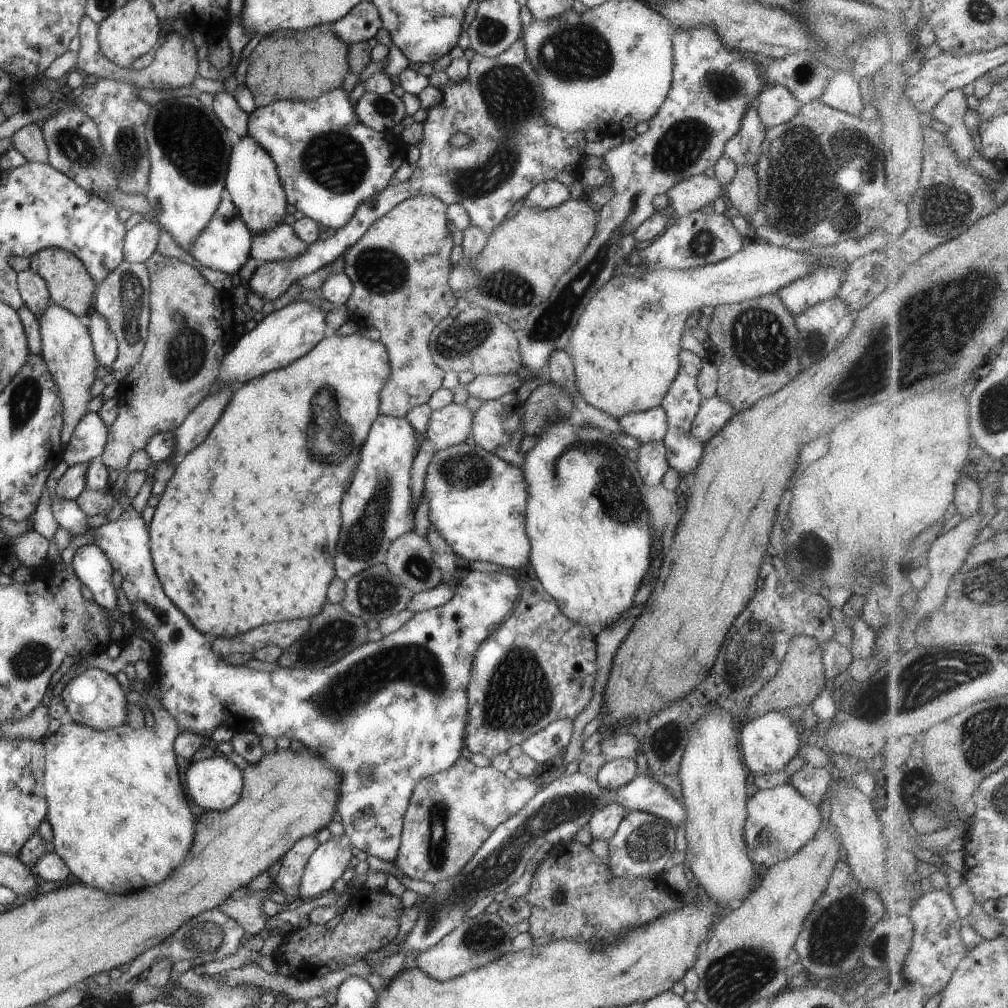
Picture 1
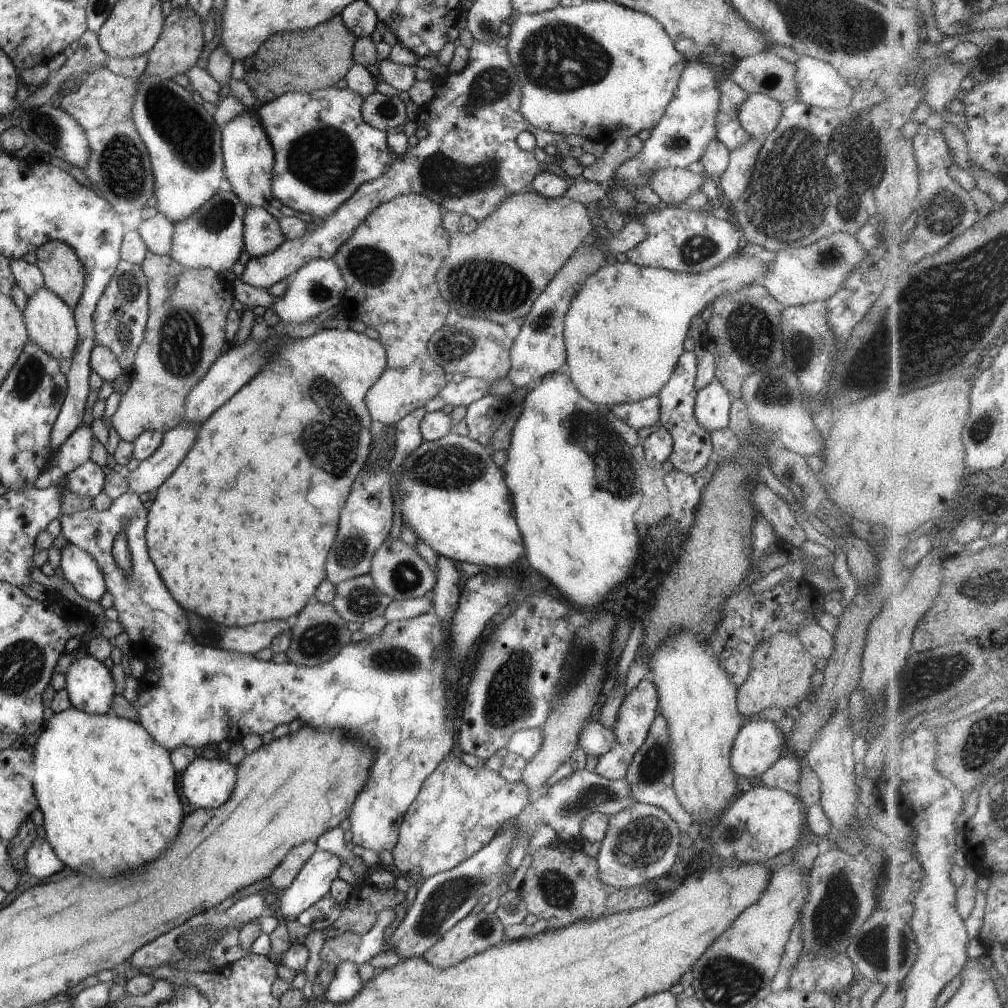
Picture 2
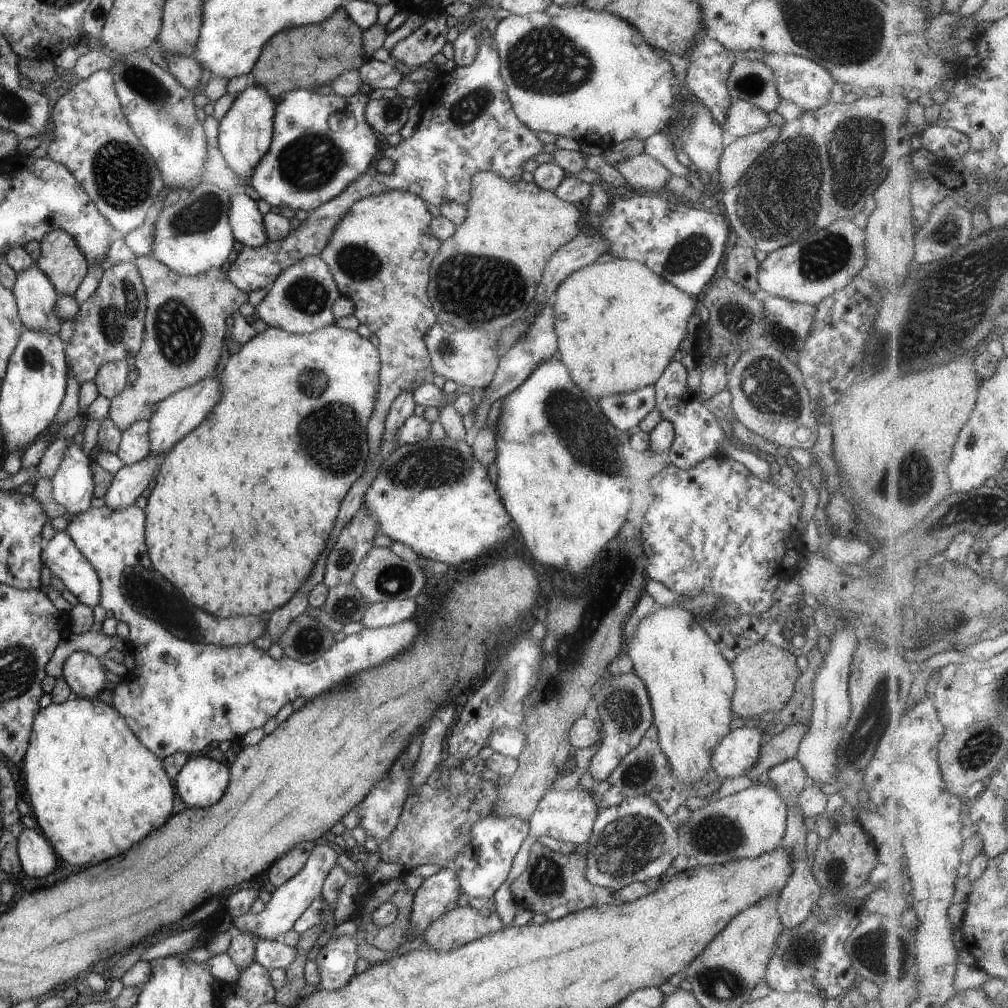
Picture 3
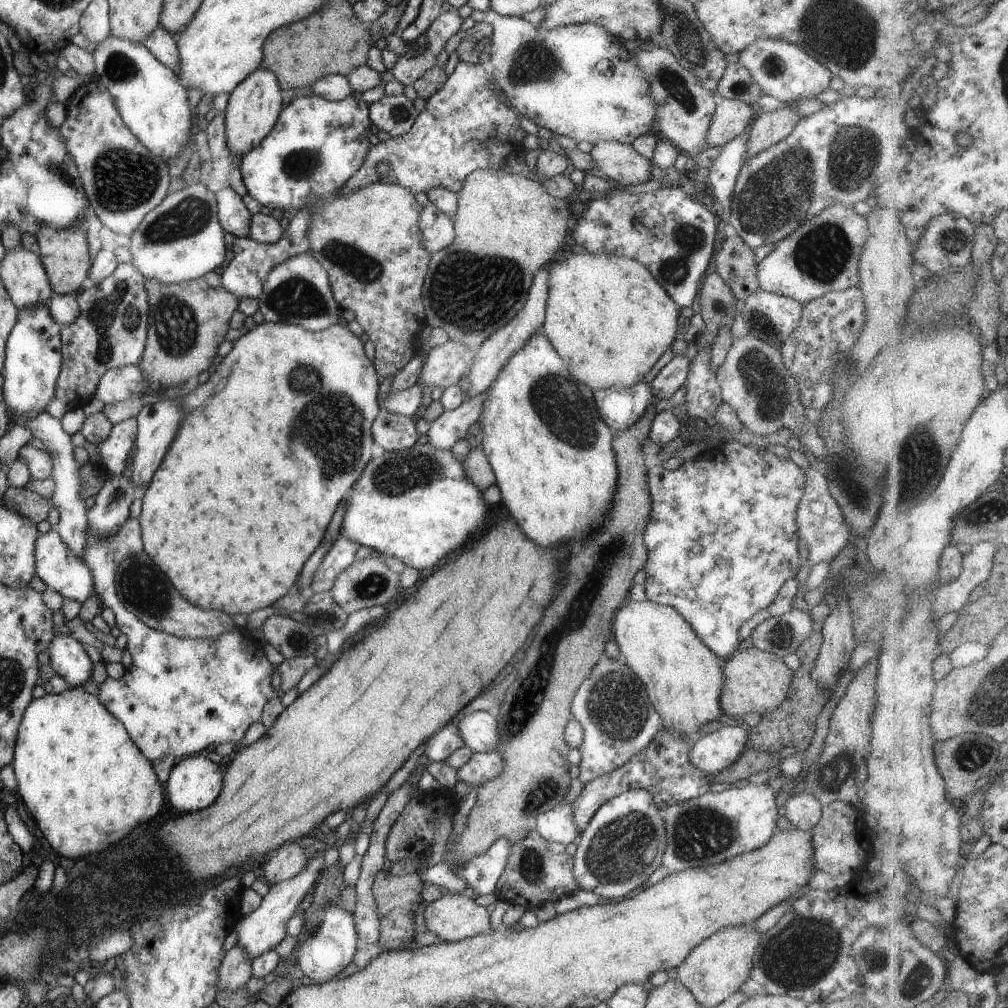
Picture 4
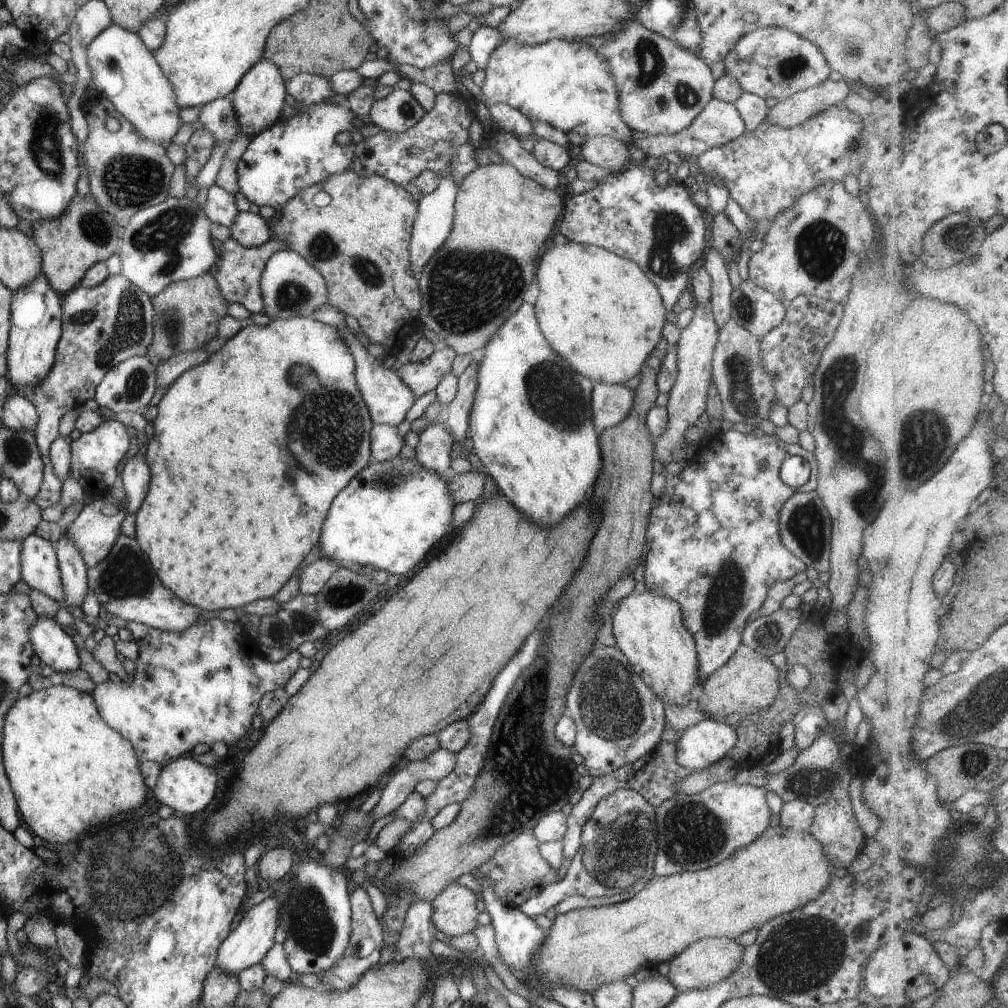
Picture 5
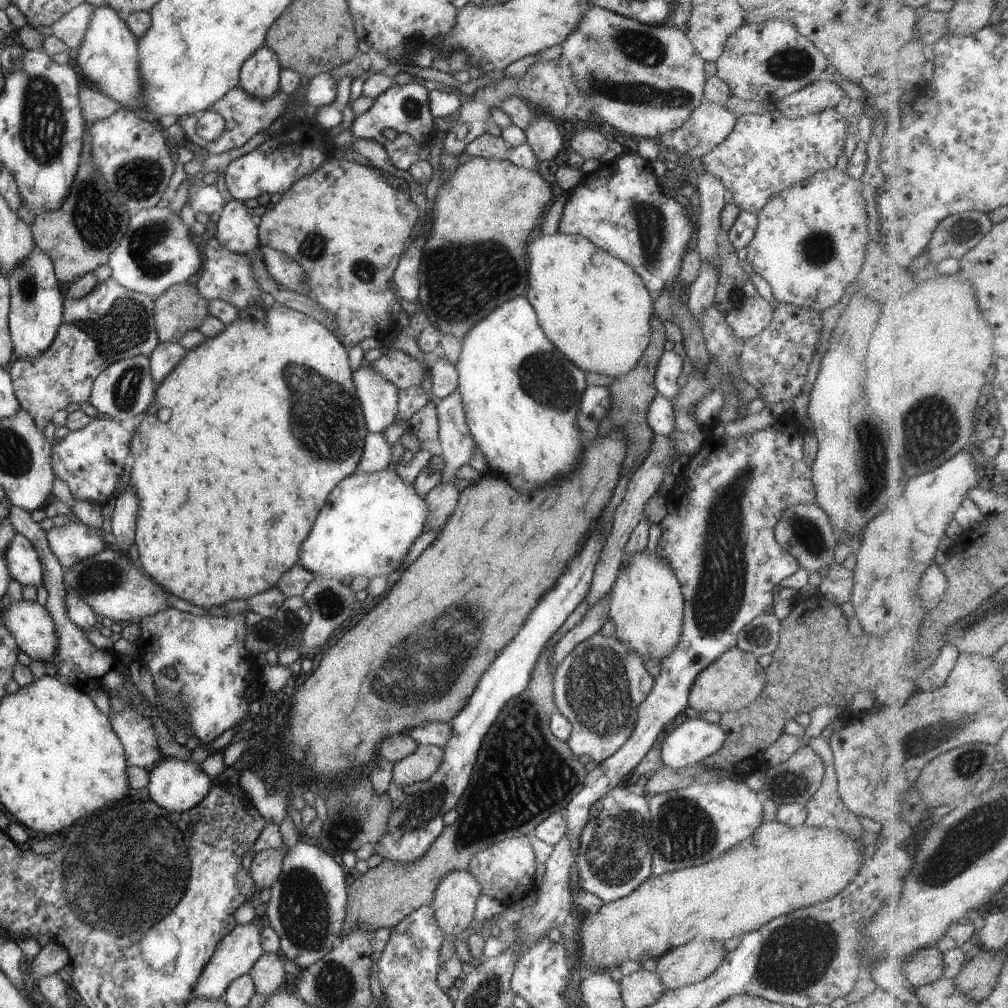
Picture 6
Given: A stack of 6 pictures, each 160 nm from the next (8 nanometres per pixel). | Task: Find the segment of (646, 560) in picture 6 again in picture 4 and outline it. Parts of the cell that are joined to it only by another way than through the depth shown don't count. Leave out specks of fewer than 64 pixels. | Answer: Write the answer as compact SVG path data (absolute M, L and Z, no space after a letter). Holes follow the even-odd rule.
M627 599L612 620L611 636L618 646L620 658L643 683L651 706L660 716L663 729L691 748L701 736L699 728L722 714L719 704L723 686L722 666L730 656L714 655L674 608L647 600L636 602Z

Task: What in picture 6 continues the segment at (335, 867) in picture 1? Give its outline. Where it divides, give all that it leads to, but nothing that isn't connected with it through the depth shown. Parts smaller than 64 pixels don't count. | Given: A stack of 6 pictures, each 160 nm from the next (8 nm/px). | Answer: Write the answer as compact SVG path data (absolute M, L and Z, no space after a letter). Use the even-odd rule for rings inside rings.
M253 918L249 924L243 926L236 925L222 940L219 940L217 947L206 966L203 966L199 976L195 978L195 984L191 988L191 999L201 998L201 1000L217 1000L224 996L227 986L239 976L248 973L255 960L264 954L259 944L259 934L263 927L258 920Z

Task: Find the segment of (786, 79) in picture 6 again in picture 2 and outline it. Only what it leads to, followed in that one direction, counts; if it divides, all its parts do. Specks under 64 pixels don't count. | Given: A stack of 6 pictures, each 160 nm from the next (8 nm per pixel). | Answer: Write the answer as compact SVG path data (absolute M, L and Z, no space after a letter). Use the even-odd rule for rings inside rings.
M805 55L794 63L796 95L793 102L822 109L850 107L851 95L856 89L850 87L846 78L830 64Z

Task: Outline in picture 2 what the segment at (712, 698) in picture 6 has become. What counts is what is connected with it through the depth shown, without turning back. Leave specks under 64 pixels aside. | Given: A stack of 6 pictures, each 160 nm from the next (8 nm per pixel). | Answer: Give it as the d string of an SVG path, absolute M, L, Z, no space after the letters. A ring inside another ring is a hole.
M778 632L755 645L751 668L736 690L736 707L741 716L753 718L763 708L791 708L806 698L809 678L820 664L803 648L795 633Z

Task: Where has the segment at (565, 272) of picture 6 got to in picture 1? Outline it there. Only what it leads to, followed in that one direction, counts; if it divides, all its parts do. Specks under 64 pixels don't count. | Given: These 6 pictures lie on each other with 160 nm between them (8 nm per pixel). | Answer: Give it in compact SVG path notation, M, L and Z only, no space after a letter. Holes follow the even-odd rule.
M750 239L737 252L716 263L687 270L653 269L631 276L613 275L588 300L568 340L574 368L575 393L579 393L593 408L602 410L616 420L629 413L659 407L679 368L682 330L703 306L733 304L777 293L780 288L807 275L816 266L816 258L801 250L757 244Z

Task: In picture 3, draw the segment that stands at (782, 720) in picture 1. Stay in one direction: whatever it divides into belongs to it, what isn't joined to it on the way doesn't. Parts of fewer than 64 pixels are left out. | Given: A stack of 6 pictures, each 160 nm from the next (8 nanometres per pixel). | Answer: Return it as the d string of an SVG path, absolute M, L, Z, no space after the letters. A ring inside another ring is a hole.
M741 727L730 730L713 748L710 763L713 772L722 779L737 778L756 763L761 746L761 731Z

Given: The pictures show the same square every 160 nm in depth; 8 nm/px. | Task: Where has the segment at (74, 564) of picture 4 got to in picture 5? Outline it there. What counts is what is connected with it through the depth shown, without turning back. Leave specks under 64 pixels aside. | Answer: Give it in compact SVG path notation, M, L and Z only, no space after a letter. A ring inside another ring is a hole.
M35 533L26 536L20 550L20 578L31 589L63 605L64 592L54 548L54 543Z

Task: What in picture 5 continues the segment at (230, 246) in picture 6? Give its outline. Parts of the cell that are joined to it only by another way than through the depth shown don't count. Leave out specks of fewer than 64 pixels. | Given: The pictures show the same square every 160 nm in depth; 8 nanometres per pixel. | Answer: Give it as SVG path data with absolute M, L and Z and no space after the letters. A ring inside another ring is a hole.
M238 212L233 224L228 228L230 237L241 246L258 247L270 239L269 221L258 214Z

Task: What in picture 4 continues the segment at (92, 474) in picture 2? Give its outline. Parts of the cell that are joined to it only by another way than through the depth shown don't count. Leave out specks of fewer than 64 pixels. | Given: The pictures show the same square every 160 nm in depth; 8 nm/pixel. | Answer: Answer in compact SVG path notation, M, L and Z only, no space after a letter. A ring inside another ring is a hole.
M45 412L39 413L35 418L21 419L15 423L28 428L34 437L33 441L39 441L44 444L44 448L51 455L52 471L50 477L53 479L54 487L50 496L51 504L55 505L58 512L58 521L55 530L59 533L64 545L74 555L84 560L84 542L86 537L86 514L84 498L80 495L81 479L79 474L80 465L73 457L73 444L61 426L60 419L52 417Z

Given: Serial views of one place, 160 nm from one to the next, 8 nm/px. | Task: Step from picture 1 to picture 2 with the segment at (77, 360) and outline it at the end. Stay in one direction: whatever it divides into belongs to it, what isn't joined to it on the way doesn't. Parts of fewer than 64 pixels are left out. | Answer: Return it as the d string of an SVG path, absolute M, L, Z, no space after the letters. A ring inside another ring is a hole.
M43 286L27 297L26 305L21 312L27 336L57 362L59 360L70 362L78 337L72 308L68 307L56 294Z

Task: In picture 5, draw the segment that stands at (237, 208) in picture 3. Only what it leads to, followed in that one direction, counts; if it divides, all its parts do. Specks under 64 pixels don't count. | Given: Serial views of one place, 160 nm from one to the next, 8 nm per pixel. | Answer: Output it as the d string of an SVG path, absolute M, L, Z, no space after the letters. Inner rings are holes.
M216 184L208 188L207 198L204 203L206 217L211 222L221 224L221 226L230 227L237 216L237 206L233 200L233 195L225 192Z

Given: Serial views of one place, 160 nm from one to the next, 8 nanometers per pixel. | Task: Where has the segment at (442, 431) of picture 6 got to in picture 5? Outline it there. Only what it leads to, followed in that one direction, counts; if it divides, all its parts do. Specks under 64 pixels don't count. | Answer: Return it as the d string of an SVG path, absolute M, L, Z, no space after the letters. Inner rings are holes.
M475 352L472 357L472 361L458 377L455 396L447 405L448 416L442 423L454 441L463 440L468 436L468 416L475 394L477 360L480 356Z

